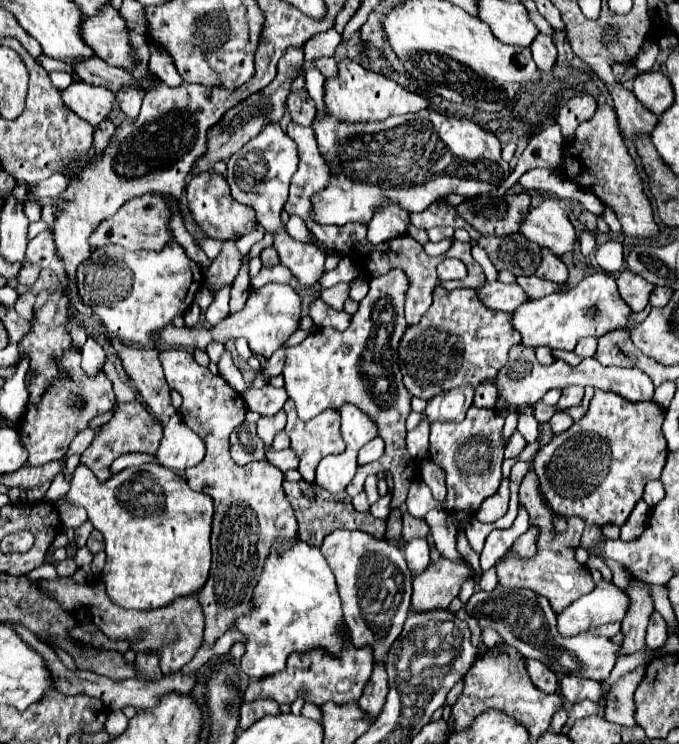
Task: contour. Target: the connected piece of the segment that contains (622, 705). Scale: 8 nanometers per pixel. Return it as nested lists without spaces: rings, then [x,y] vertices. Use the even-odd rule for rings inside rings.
[[[636,667],[634,671],[626,673],[624,677],[620,677],[606,693],[606,709],[604,709],[604,717],[612,723],[618,725],[626,725],[626,727],[634,727],[636,719],[634,719],[634,691],[640,685],[640,681],[644,679],[644,667]]]

